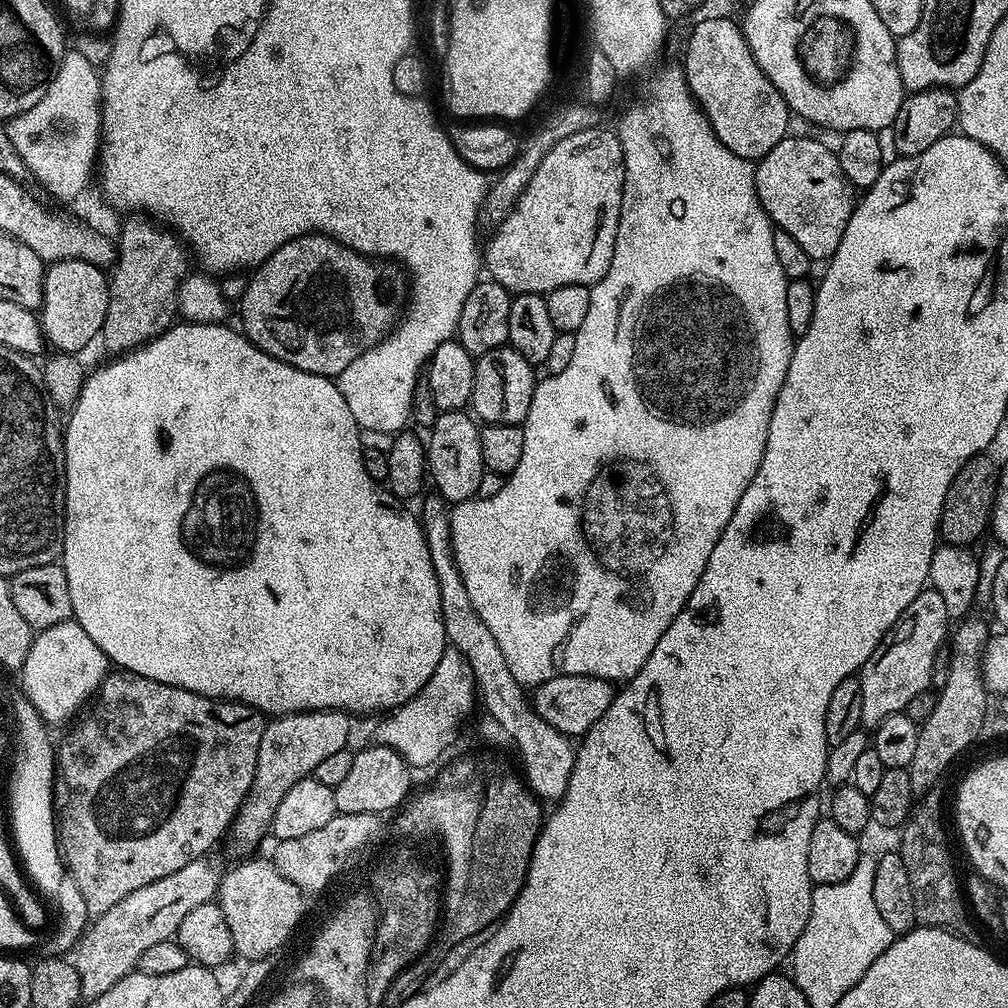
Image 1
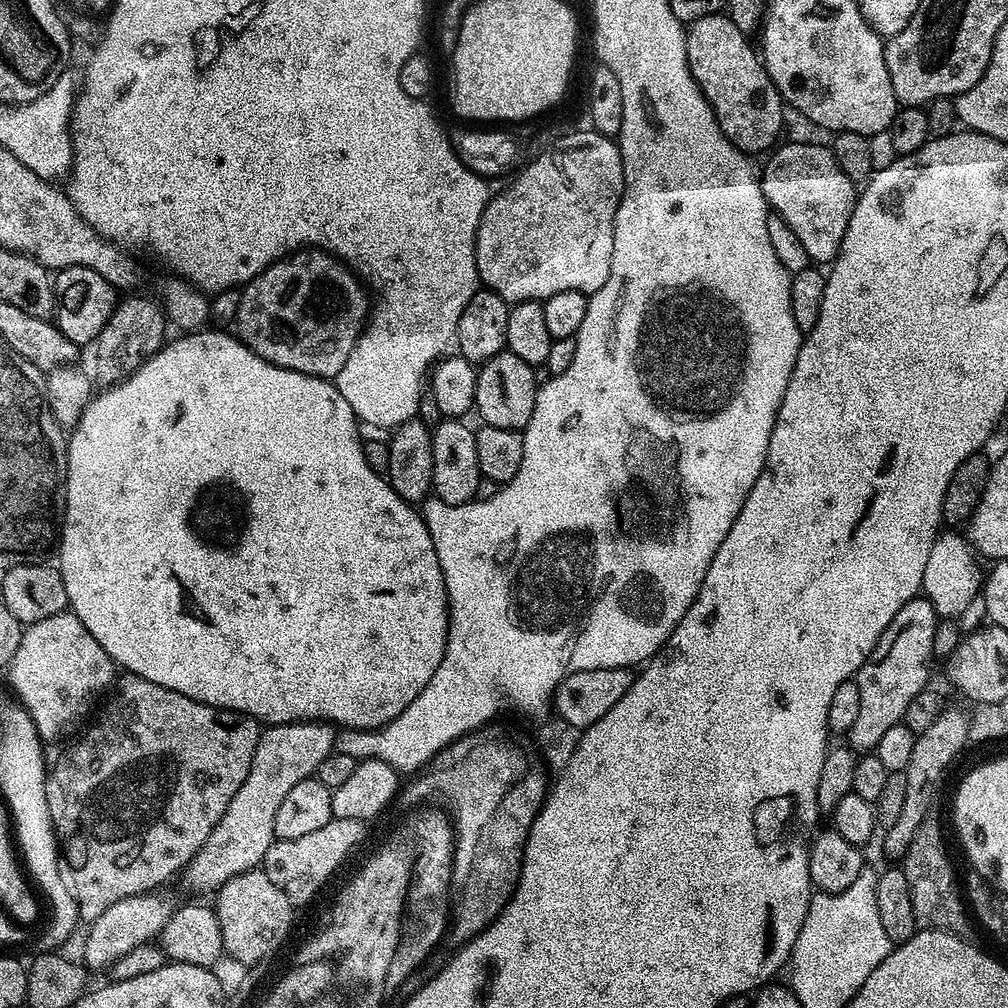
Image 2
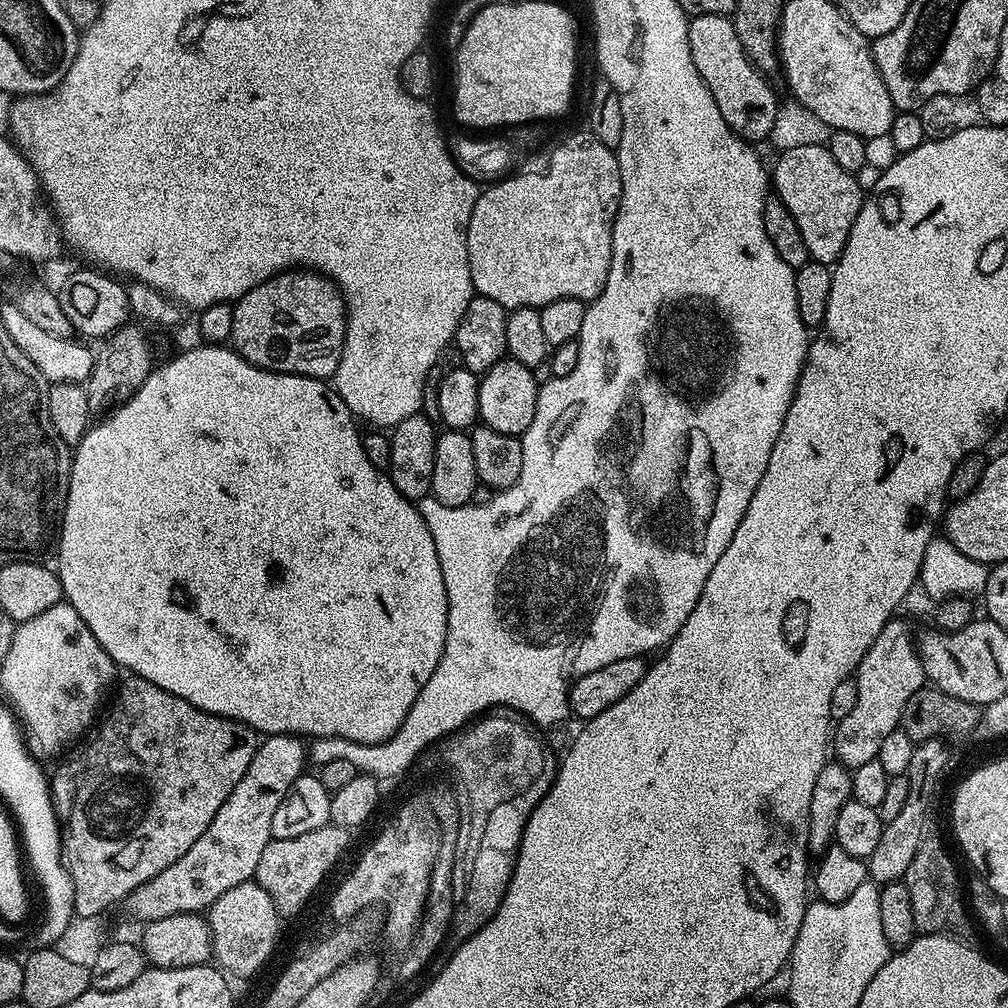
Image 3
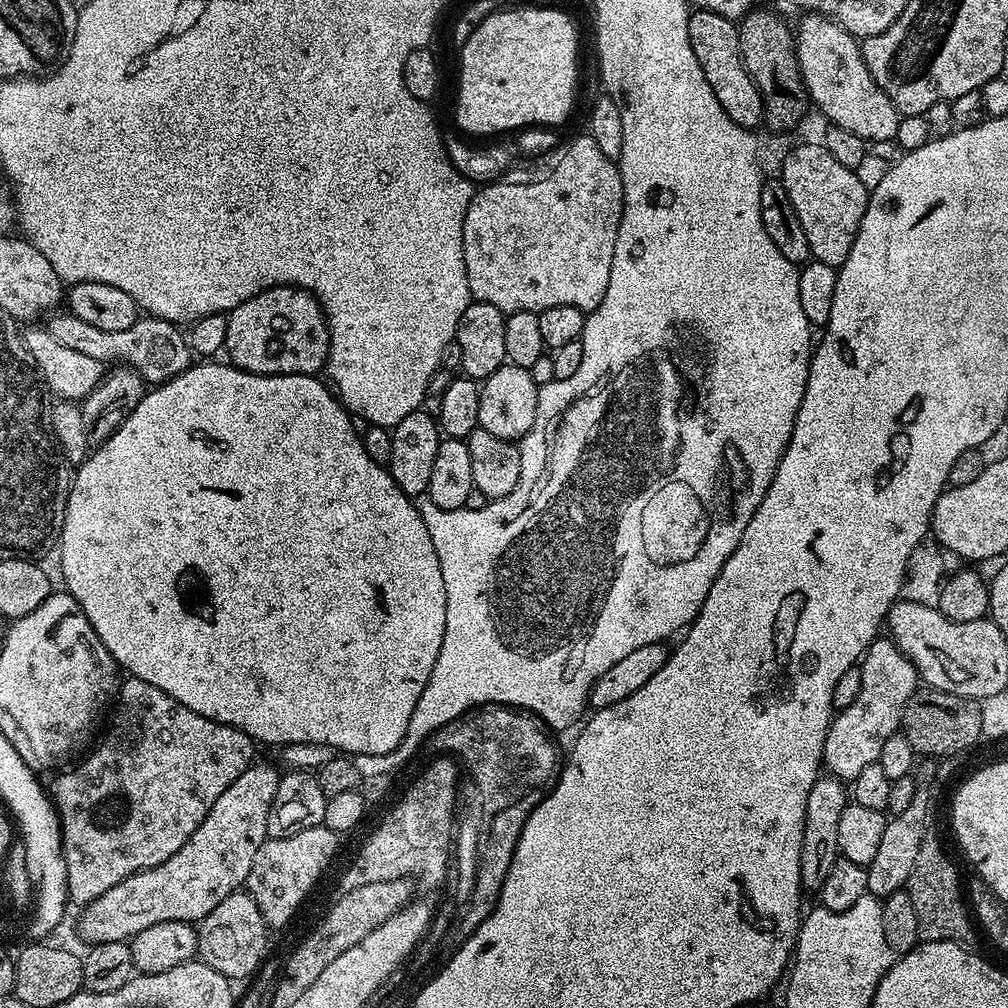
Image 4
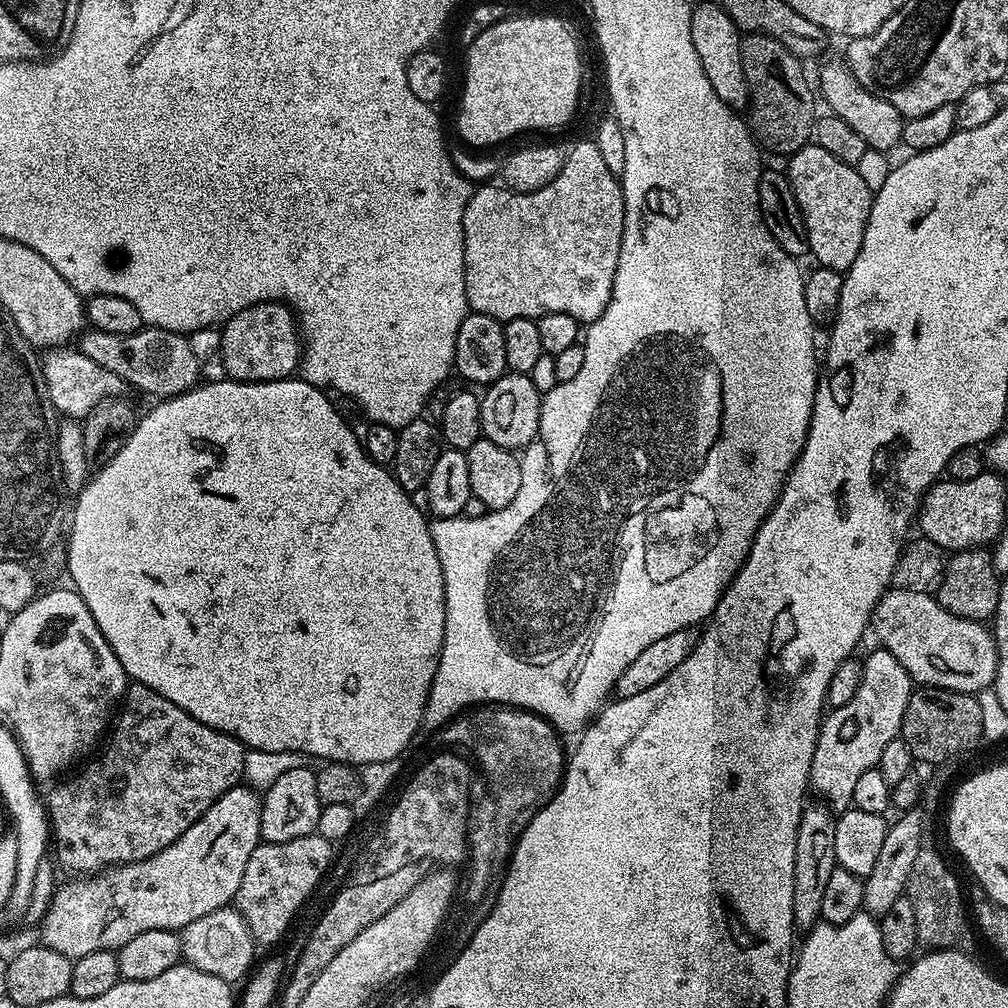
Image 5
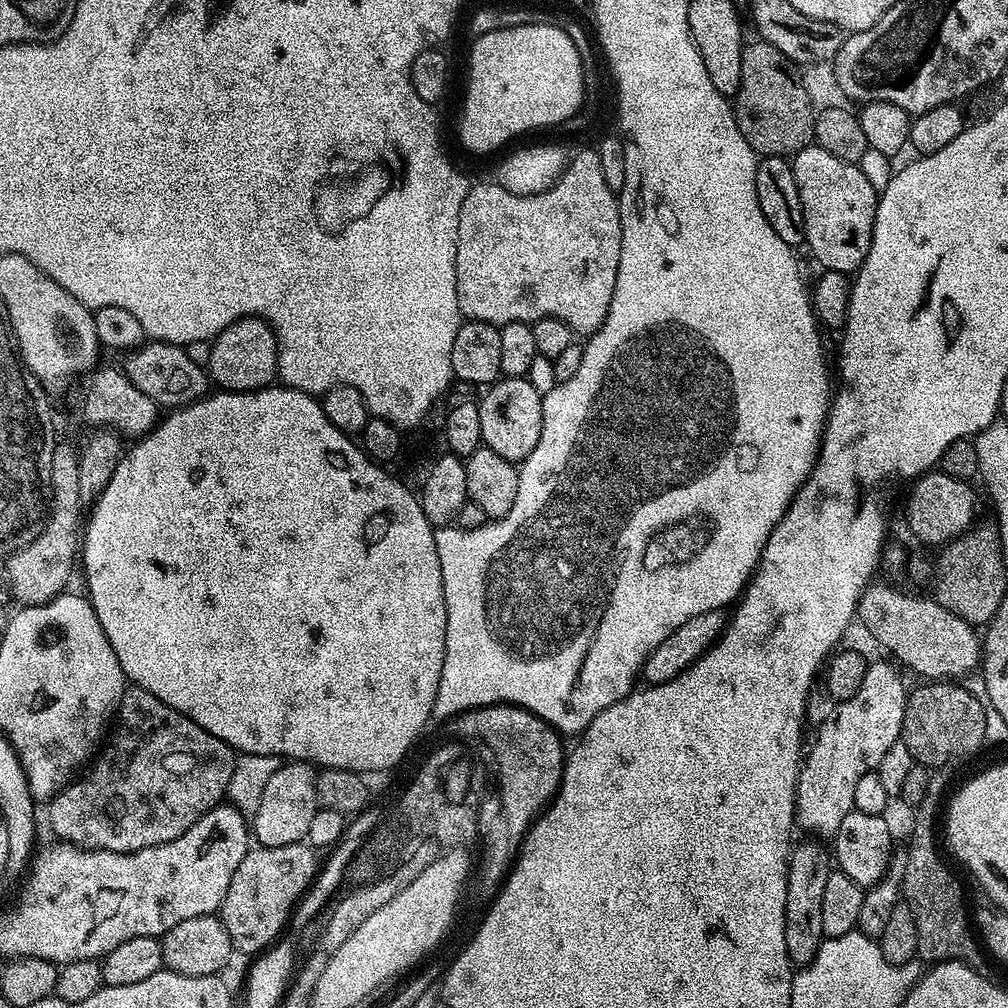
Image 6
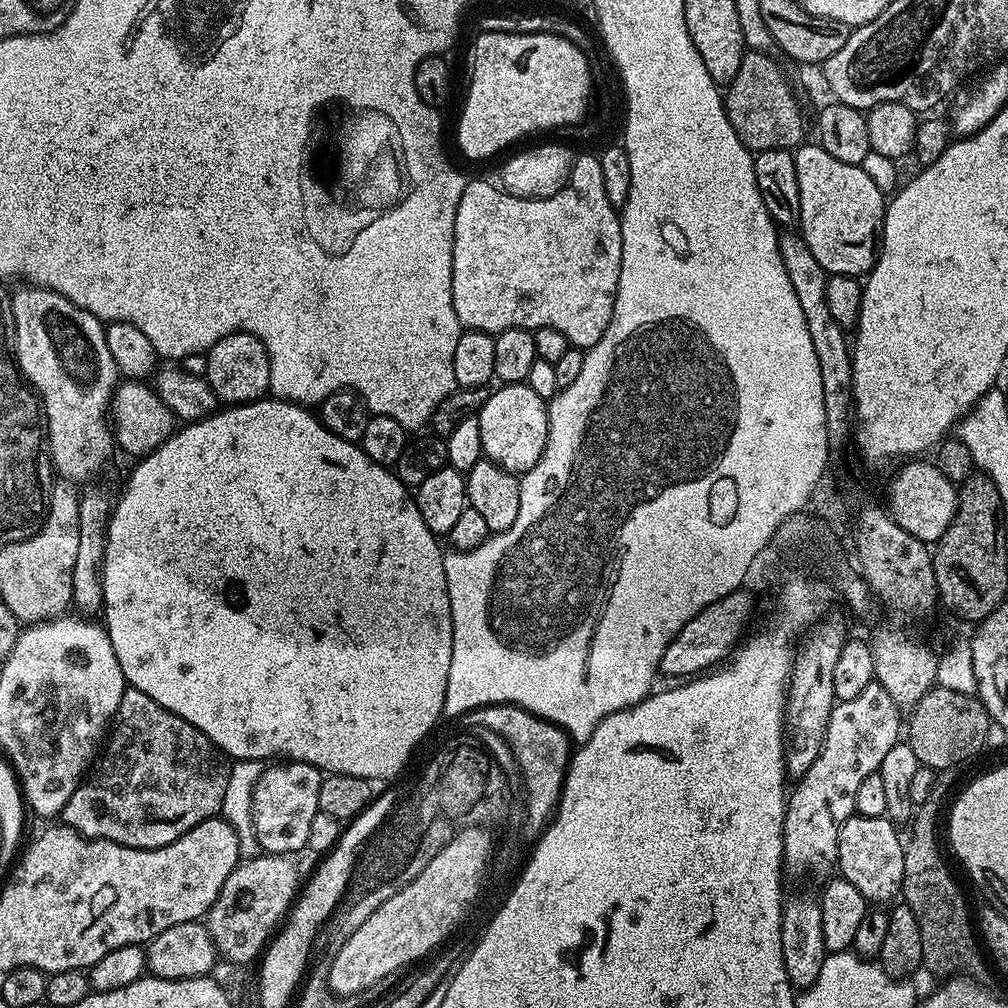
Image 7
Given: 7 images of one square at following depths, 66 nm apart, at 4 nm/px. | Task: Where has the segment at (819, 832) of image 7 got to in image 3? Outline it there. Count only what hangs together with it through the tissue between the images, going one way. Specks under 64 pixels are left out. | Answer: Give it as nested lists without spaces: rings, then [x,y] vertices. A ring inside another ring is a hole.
[[[901,618],[886,622],[882,634],[874,638],[874,646],[866,650],[862,662],[856,667],[854,679],[858,686],[858,703],[846,718],[834,728],[834,756],[849,770],[866,766],[876,759],[882,742],[901,727],[900,719],[906,709],[906,702],[918,689],[925,687],[926,677],[920,660],[917,641],[912,640],[912,628]]]

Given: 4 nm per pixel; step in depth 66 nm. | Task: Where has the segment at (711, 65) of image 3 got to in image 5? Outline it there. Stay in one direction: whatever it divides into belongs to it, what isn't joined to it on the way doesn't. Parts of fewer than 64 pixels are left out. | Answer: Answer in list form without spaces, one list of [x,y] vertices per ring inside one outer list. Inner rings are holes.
[[[718,2],[695,5],[690,18],[690,38],[694,38],[694,50],[698,50],[698,62],[702,62],[702,70],[706,70],[706,78],[710,86],[714,86],[714,94],[726,102],[726,106],[737,110],[747,109],[748,83],[742,70],[742,54],[740,41],[742,33],[736,23],[722,10]]]

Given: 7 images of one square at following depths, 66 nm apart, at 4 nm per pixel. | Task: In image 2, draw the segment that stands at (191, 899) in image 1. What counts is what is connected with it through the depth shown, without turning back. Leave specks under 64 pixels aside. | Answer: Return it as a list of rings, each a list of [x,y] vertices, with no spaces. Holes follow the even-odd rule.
[[[157,890],[122,899],[89,923],[88,934],[84,940],[84,957],[82,957],[89,971],[95,972],[95,970],[111,967],[113,961],[122,954],[126,954],[127,950],[149,943],[160,934],[176,909],[176,901],[162,893]]]

